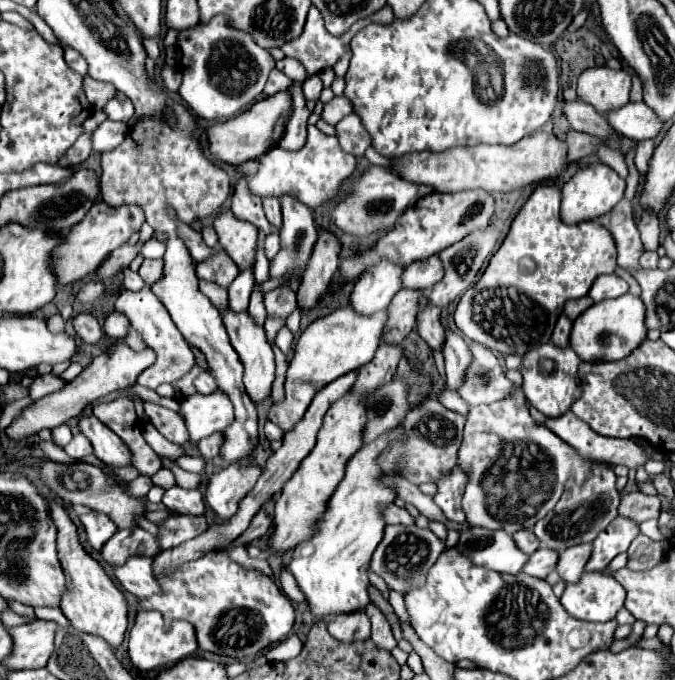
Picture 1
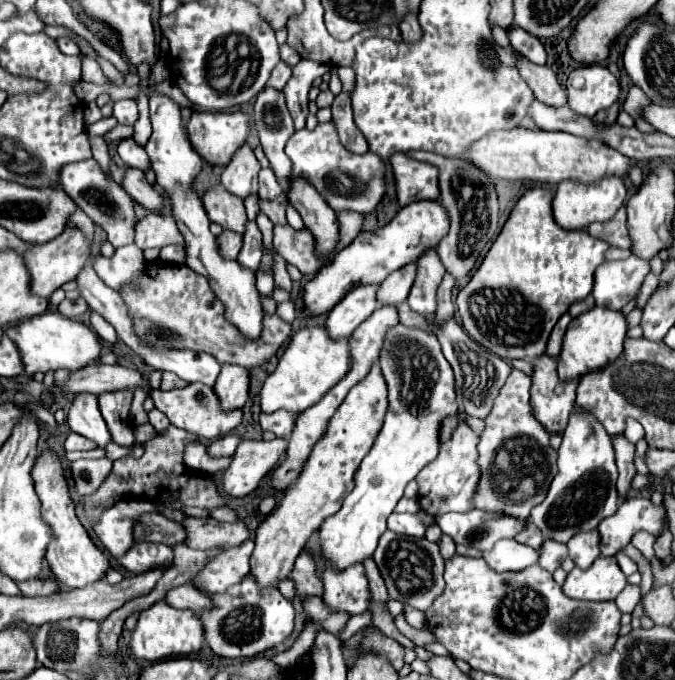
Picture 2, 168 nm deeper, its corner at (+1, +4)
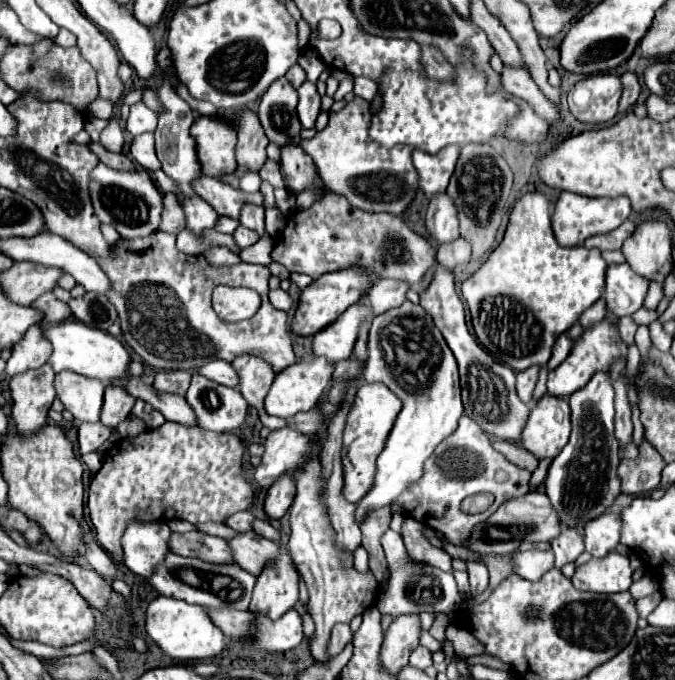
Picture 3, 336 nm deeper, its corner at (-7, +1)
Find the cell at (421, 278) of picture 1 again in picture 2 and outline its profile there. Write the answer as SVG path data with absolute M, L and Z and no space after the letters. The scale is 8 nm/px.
M417 264L403 266L401 270L395 270L393 274L389 274L389 278L385 278L385 282L379 284L379 290L377 290L379 302L391 304L391 306L399 306L401 302L405 302L415 276L417 276Z

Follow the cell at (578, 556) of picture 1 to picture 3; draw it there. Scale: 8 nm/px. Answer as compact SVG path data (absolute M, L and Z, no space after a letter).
M603 513L585 525L585 551L593 557L605 557L621 539L621 519L615 513Z

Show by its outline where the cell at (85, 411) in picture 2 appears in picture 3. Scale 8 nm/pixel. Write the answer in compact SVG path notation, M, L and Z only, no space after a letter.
M61 371L55 375L55 391L59 401L79 421L99 421L103 389L105 385L101 381L81 377L73 371Z

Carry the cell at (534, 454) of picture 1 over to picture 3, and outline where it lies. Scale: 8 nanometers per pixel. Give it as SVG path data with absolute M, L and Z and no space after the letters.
M533 365L533 367L517 373L517 393L519 393L521 401L525 401L527 405L531 405L531 395L533 395L533 389L535 389L541 369L543 369L541 365Z

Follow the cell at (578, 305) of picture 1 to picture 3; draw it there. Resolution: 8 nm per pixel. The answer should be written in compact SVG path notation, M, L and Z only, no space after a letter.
M601 297L599 301L595 301L595 305L591 305L591 307L581 315L579 323L581 323L583 329L589 329L589 327L593 327L595 323L599 323L599 321L603 321L603 319L605 319L605 299Z

